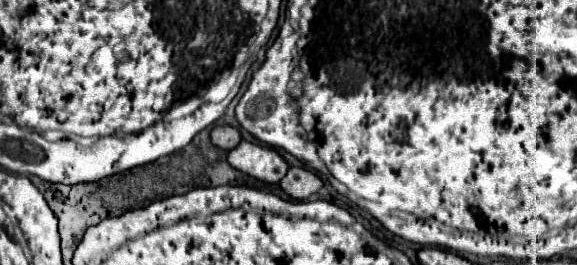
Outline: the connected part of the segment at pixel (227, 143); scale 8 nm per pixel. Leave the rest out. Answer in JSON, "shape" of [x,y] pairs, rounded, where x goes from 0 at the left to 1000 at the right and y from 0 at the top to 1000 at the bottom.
{"shape":[[[371,475],[364,521],[367,521],[367,543],[385,566],[402,566],[419,536],[416,491],[409,491],[402,475]]]}

